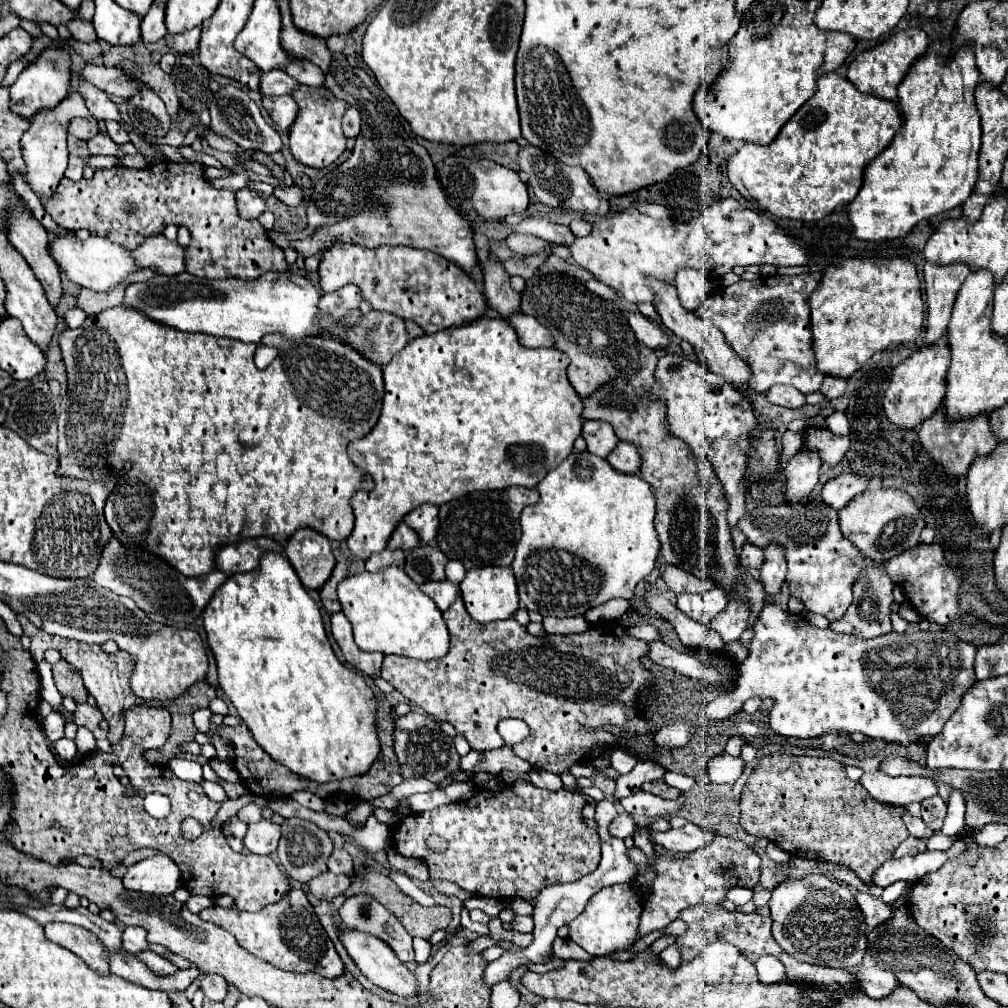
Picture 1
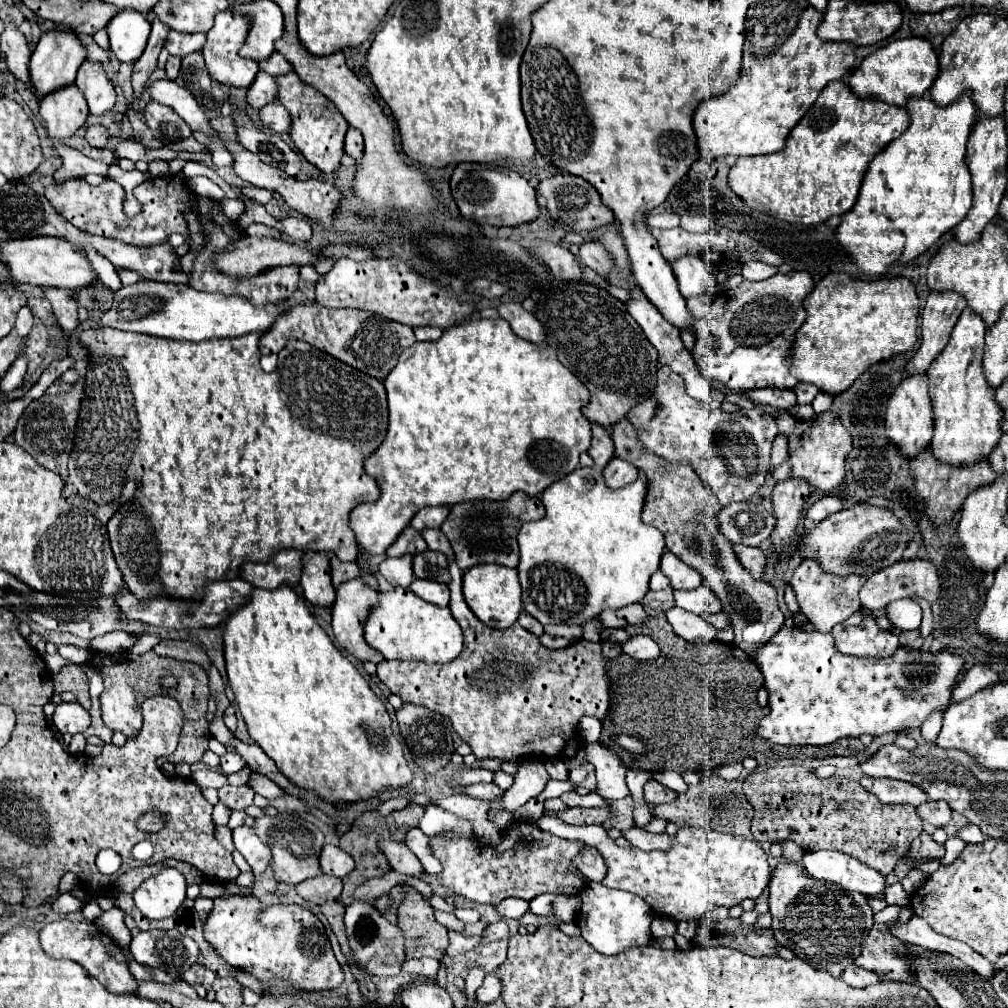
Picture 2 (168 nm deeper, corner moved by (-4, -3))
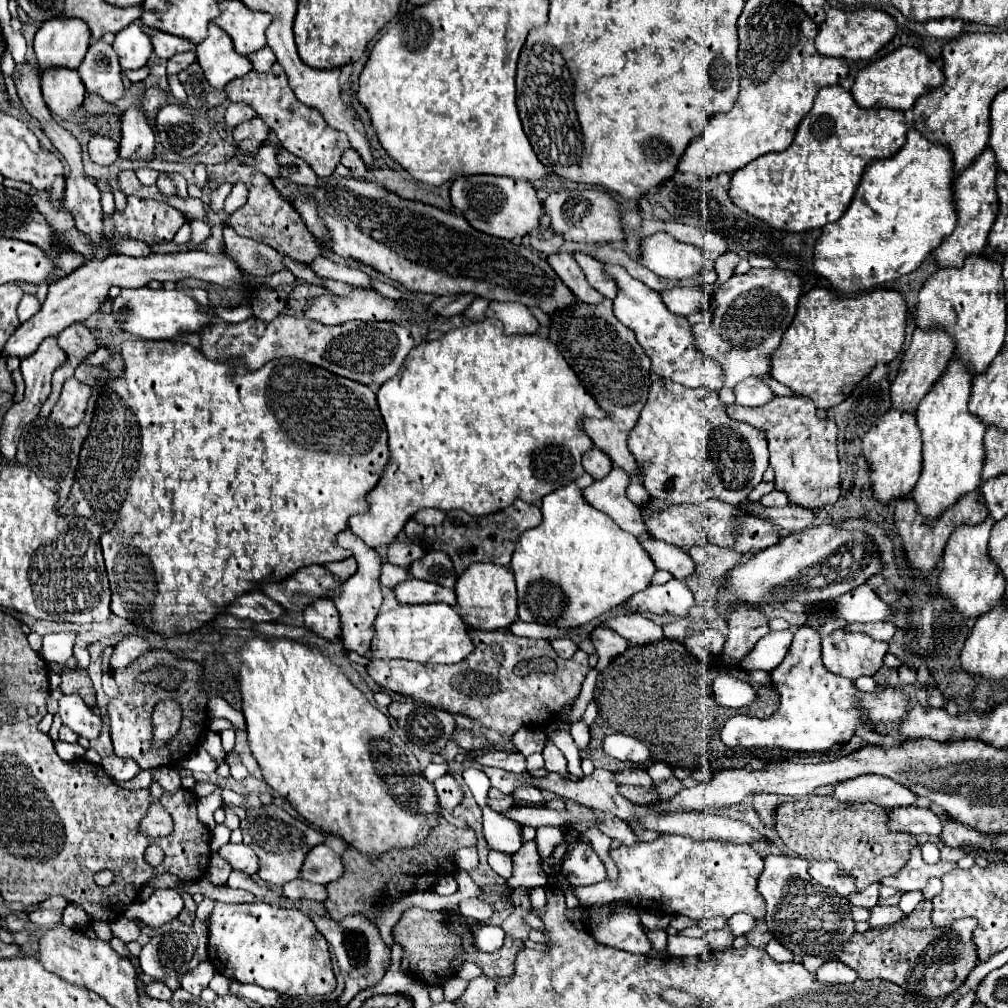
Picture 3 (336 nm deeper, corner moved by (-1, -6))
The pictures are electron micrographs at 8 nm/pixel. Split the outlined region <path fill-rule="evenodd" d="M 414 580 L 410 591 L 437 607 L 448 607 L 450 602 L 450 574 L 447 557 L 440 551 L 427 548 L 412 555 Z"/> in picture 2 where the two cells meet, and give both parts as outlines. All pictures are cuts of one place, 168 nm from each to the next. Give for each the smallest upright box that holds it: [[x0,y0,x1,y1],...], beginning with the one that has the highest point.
[[412,548,450,584],[409,578,450,607]]

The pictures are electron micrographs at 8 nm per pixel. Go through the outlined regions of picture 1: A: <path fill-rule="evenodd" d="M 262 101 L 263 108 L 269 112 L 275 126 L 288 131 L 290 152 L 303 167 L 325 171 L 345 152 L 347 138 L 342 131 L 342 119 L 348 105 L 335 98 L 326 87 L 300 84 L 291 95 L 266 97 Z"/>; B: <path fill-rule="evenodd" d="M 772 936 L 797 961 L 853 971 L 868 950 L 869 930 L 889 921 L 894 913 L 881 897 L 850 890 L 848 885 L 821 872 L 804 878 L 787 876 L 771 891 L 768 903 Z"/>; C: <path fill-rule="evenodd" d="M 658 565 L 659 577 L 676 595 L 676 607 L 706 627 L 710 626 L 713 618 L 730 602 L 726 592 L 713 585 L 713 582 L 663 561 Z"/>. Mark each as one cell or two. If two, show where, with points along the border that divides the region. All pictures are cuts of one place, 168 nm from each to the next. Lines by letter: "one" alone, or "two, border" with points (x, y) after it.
A: two, border (289, 95), (296, 104), (297, 113), (288, 131)
B: two, border (855, 890), (856, 903), (869, 929)
C: two, border (714, 587), (700, 593), (681, 592), (676, 595)

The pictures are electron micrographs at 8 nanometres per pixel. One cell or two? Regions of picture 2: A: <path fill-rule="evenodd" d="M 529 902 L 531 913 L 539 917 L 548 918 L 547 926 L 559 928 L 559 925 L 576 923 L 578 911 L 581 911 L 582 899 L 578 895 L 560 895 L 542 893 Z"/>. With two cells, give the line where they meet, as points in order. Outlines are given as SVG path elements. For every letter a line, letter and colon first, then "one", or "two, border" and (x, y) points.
A: one

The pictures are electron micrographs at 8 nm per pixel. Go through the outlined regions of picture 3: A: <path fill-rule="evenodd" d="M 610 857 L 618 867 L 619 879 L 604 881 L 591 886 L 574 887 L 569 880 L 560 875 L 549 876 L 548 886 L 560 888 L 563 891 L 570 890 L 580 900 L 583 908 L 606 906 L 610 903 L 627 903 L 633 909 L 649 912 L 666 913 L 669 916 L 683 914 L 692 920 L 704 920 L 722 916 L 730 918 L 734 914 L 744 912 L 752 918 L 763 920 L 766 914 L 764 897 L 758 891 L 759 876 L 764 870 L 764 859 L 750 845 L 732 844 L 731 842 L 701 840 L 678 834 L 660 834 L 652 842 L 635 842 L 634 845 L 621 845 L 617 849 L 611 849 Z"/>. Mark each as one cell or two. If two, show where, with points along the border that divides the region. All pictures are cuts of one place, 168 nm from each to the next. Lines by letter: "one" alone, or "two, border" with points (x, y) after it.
A: one

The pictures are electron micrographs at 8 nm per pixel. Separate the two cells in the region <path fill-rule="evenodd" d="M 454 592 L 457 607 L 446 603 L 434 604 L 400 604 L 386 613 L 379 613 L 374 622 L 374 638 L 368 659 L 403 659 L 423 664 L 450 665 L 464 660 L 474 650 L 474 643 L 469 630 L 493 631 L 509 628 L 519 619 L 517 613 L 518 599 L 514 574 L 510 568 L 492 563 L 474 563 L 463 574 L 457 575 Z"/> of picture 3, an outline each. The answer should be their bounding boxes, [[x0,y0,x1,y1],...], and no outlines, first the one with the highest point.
[[454,563,519,631],[368,603,474,665]]

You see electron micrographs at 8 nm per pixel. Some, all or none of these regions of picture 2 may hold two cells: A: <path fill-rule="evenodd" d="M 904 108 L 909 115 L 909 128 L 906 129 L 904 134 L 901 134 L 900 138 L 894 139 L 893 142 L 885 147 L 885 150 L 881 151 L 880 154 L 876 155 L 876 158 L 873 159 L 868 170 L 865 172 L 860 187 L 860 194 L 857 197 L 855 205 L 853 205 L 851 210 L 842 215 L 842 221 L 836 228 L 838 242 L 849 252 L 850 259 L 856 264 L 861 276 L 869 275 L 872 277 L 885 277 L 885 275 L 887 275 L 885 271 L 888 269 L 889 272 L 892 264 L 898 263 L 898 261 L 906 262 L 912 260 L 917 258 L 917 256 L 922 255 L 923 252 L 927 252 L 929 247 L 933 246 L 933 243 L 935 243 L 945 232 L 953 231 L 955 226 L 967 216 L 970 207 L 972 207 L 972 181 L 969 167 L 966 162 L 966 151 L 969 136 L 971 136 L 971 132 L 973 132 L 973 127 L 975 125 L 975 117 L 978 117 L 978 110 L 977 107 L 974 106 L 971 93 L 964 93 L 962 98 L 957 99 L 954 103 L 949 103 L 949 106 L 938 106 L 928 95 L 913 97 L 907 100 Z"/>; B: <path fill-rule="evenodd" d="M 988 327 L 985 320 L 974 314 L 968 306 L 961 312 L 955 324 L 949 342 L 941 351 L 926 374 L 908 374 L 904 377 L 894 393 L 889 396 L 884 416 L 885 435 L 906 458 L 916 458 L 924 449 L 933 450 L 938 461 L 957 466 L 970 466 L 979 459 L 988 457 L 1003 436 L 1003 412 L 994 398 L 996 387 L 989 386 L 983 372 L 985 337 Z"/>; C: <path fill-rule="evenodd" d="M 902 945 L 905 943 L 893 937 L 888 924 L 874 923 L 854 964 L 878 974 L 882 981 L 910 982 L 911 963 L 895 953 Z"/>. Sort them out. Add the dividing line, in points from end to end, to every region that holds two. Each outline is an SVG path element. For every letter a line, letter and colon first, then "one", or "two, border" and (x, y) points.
A: one
B: two, border (927, 373), (928, 394), (933, 419), (933, 432), (929, 440), (930, 447)
C: one

